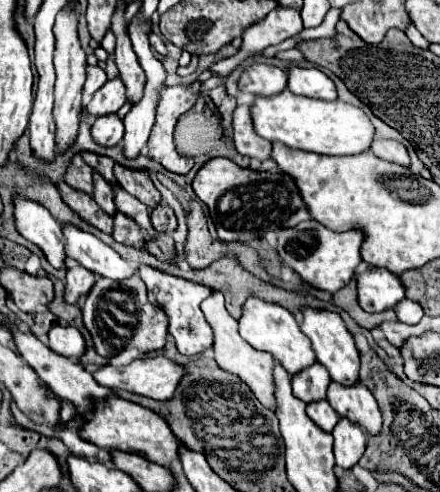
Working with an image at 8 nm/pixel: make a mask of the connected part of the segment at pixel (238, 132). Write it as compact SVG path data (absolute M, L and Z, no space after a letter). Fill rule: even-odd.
M238 105L232 113L232 129L234 129L234 147L240 155L254 157L260 161L266 161L270 157L270 141L260 139L252 127L250 119L250 107Z

